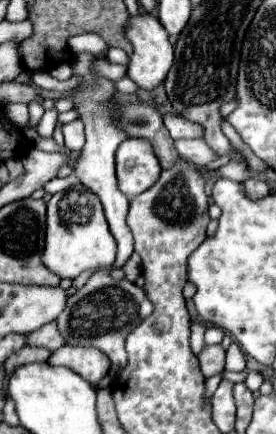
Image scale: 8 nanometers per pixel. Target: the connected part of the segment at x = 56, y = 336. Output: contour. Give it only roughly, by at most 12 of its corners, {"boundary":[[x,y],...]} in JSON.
{"boundary":[[56,322],[26,336],[28,346],[56,350],[64,346]]}

